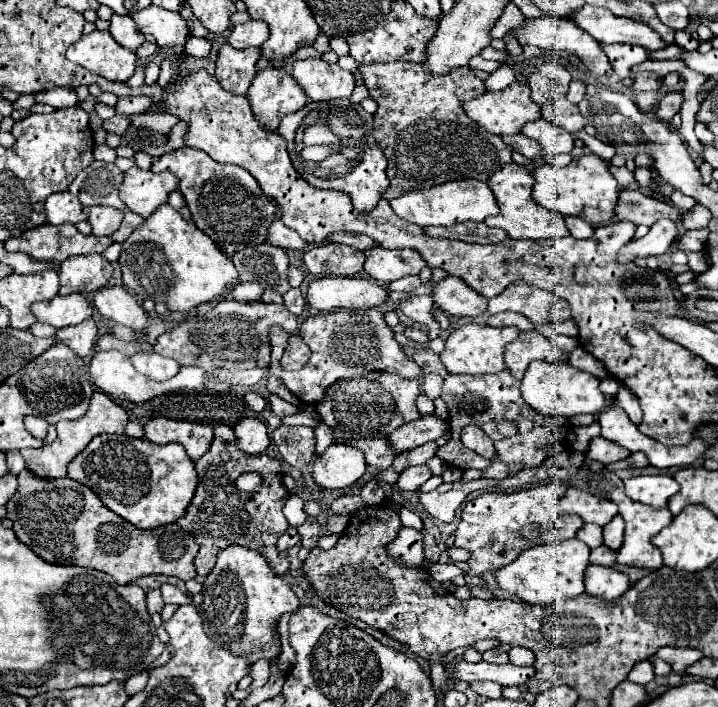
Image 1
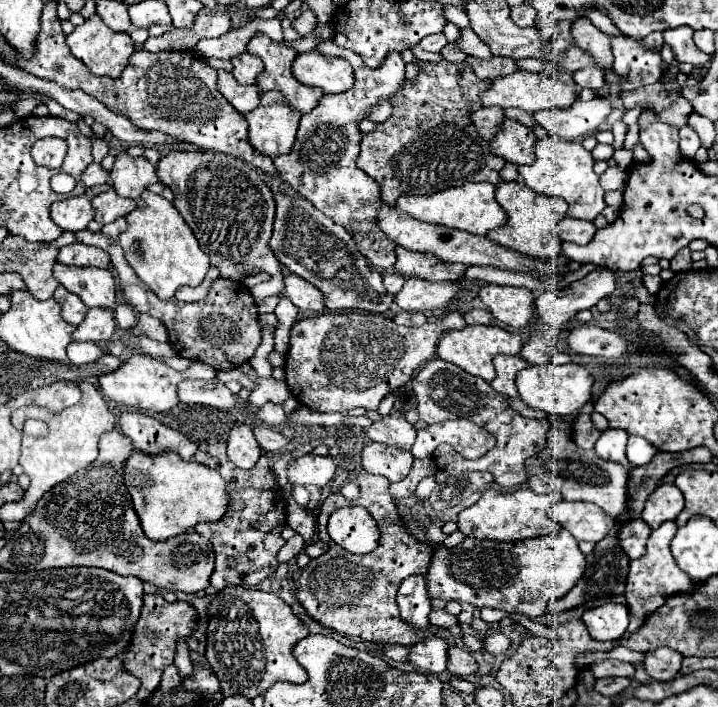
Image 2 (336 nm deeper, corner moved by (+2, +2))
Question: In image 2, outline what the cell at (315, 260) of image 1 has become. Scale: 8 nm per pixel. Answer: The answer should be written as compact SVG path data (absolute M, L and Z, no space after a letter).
M332 39L318 43L316 51L322 55L336 55L346 59L352 65L356 85L344 95L324 95L314 111L302 115L292 151L286 155L278 155L274 159L274 165L280 171L280 177L292 185L292 189L296 189L318 211L322 211L334 223L342 225L354 237L358 251L376 269L390 269L396 261L396 243L390 241L386 233L382 233L382 229L378 227L376 213L382 201L380 185L372 177L366 177L366 173L362 173L362 169L356 165L362 141L362 131L358 129L358 123L364 121L368 115L366 105L370 111L380 101L390 99L392 95L402 91L402 85L406 81L406 63L400 53L388 53L386 61L378 69L370 69L354 51L338 47Z

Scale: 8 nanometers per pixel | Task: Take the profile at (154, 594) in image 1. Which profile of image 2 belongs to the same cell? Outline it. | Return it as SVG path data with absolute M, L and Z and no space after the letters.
M180 639L177 642L174 665L179 670L181 680L188 675L192 675L193 664L190 660L188 644L184 640Z

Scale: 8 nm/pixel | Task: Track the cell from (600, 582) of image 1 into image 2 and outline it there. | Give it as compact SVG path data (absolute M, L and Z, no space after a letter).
M604 603L582 615L590 635L598 641L620 639L628 629L628 607L622 603Z

